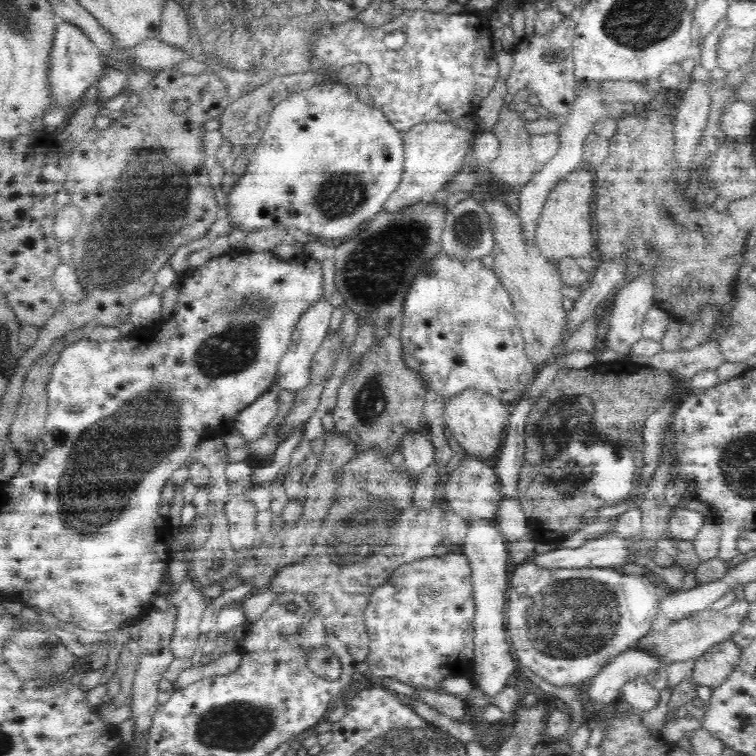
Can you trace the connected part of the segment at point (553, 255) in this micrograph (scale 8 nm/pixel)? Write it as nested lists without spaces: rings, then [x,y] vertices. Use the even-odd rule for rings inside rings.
[[[583,165],[569,172],[565,178],[556,184],[550,192],[542,214],[537,222],[535,244],[538,245],[542,256],[556,263],[561,258],[578,258],[579,256],[593,255],[596,240],[592,238],[590,223],[590,204],[594,200],[595,176],[593,169]]]

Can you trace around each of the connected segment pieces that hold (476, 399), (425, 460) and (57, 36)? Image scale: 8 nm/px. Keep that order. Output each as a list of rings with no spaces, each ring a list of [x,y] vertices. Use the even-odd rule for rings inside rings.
[[[468,388],[457,395],[446,396],[444,424],[452,430],[452,437],[459,442],[466,454],[492,462],[503,444],[505,428],[509,419],[510,404],[505,404],[490,393]]]
[[[406,433],[401,440],[401,451],[404,455],[405,468],[410,471],[410,479],[417,482],[419,474],[433,461],[434,447],[429,435]]]
[[[57,21],[54,31],[54,46],[50,52],[50,72],[48,72],[48,83],[50,83],[51,98],[54,100],[52,108],[42,118],[43,127],[52,129],[57,133],[57,127],[64,122],[66,108],[84,96],[84,92],[105,76],[105,61],[102,55],[78,25],[66,21]]]

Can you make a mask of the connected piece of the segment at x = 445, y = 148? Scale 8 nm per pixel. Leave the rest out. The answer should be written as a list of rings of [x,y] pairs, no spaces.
[[[424,122],[404,132],[403,175],[400,185],[386,201],[384,210],[396,212],[434,197],[465,164],[475,136],[476,133],[460,128],[454,122]]]

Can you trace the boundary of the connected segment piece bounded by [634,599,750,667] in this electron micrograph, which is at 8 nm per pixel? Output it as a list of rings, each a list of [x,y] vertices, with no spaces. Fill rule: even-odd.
[[[736,600],[734,604],[730,604],[722,610],[714,610],[712,607],[695,612],[688,618],[671,623],[665,630],[650,630],[646,636],[642,636],[638,644],[634,647],[646,649],[652,655],[656,655],[659,660],[663,661],[663,667],[678,662],[686,662],[686,660],[697,659],[701,654],[708,652],[714,645],[720,644],[731,638],[738,632],[742,626],[742,620],[748,616],[750,612],[750,602],[748,600]]]

